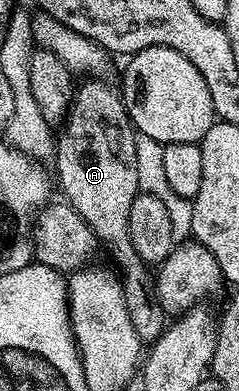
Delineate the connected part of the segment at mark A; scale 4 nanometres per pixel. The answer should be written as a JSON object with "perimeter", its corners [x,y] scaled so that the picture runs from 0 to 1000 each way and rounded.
{"perimeter":[[[364,199],[364,205],[326,217],[314,230],[314,246],[297,253],[297,276],[280,284],[280,304],[264,309],[255,325],[238,338],[238,355],[230,361],[230,394],[222,402],[222,422],[230,419],[230,440],[247,448],[247,471],[238,460],[238,481],[268,491],[276,519],[305,527],[305,537],[322,537],[322,547],[339,547],[339,558],[356,558],[356,568],[389,588],[402,616],[418,627],[431,624],[448,632],[448,645],[456,652],[481,662],[481,675],[498,688],[490,688],[494,703],[506,708],[506,724],[515,731],[515,752],[523,757],[523,793],[540,793],[540,816],[556,824],[556,844],[573,844],[586,872],[598,875],[644,875],[665,867],[682,841],[699,836],[707,818],[690,806],[682,788],[665,780],[661,767],[649,765],[640,754],[640,706],[628,696],[619,678],[603,675],[594,660],[573,650],[573,639],[556,629],[548,616],[548,601],[540,598],[540,537],[556,537],[556,517],[577,506],[586,496],[582,468],[573,465],[573,373],[565,371],[565,350],[573,345],[565,335],[561,317],[548,315],[540,292],[531,289],[531,276],[515,266],[515,248],[494,233],[481,235],[460,225],[456,217],[431,207],[431,199]]]}

